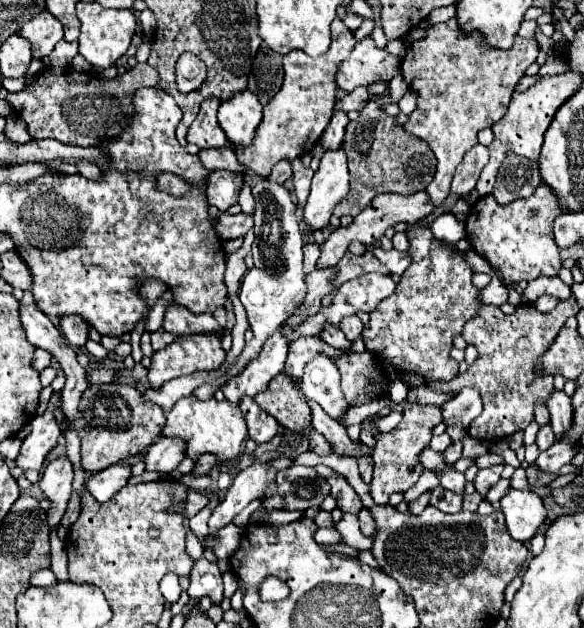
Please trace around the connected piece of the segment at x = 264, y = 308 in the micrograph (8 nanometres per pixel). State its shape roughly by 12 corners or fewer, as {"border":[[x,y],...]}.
{"border":[[260,180],[240,302],[254,338],[212,398],[238,376],[306,298],[302,234],[282,184]]}

